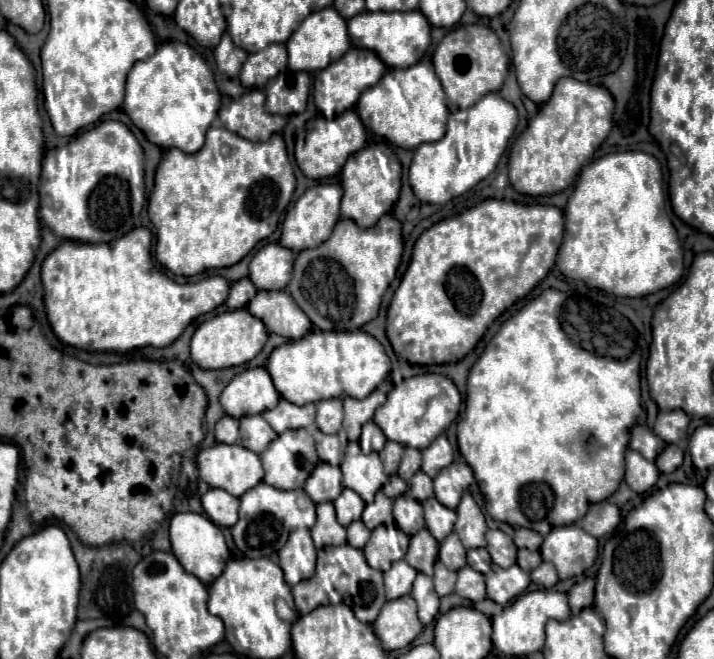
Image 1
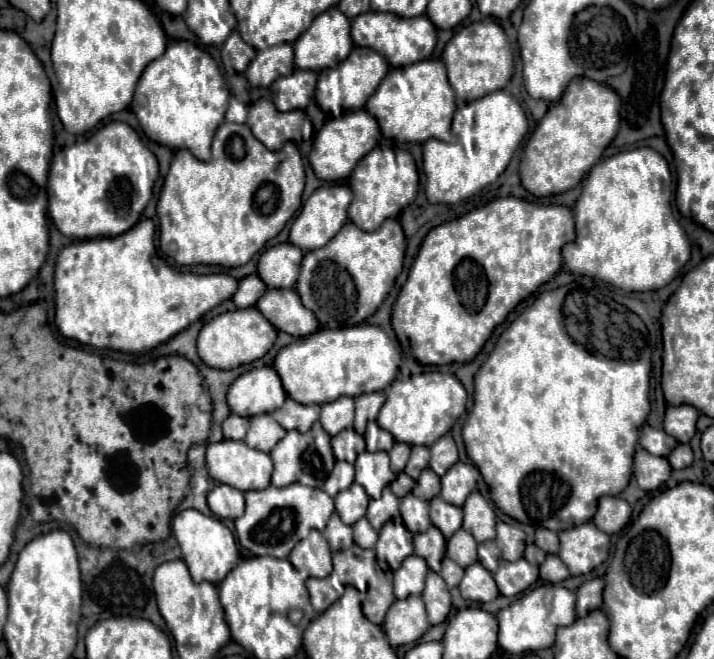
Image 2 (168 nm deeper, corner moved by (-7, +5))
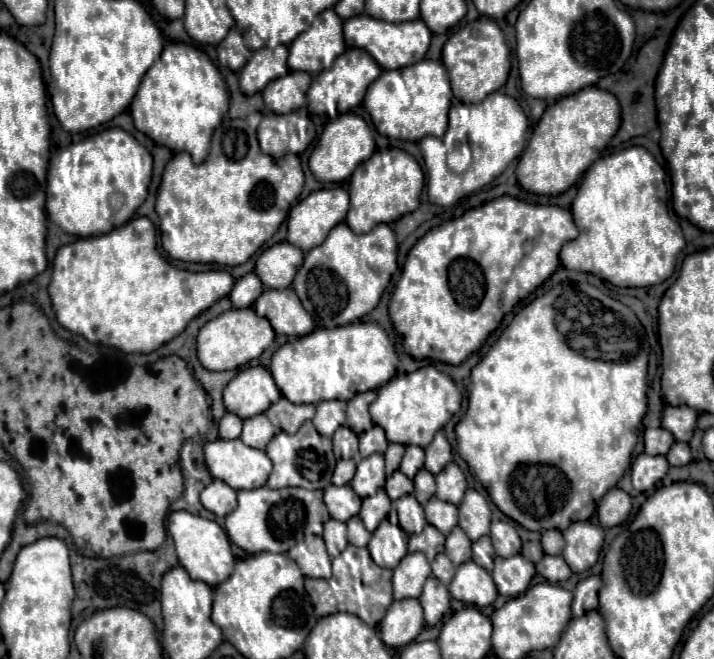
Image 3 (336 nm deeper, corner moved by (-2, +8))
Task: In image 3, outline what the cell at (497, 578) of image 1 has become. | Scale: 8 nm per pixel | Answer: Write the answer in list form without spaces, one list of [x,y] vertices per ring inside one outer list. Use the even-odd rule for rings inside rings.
[[[516,554],[512,558],[494,558],[492,578],[502,596],[518,596],[526,592],[532,582],[532,576],[534,564],[528,562],[522,554]]]

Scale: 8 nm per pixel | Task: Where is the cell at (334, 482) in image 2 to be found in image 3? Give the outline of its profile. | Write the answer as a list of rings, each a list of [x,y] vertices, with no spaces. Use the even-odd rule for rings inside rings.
[[[340,460],[340,462],[336,464],[334,476],[332,476],[332,484],[336,484],[336,486],[348,484],[348,482],[354,478],[354,472],[356,472],[354,460]]]

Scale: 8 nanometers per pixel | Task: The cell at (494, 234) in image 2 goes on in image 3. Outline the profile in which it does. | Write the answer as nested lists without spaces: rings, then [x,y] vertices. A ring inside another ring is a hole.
[[[512,196],[496,198],[492,202],[486,202],[486,204],[478,206],[478,208],[468,210],[464,216],[460,216],[456,220],[450,220],[450,222],[442,224],[442,226],[432,228],[408,252],[408,258],[406,258],[404,268],[402,268],[402,278],[396,284],[392,300],[389,303],[389,316],[393,326],[390,339],[396,351],[410,354],[416,360],[436,360],[436,362],[444,362],[444,364],[462,364],[470,354],[474,354],[486,342],[490,332],[494,332],[500,326],[502,318],[514,308],[514,304],[518,304],[522,298],[526,298],[530,292],[534,292],[542,282],[546,282],[552,276],[552,272],[560,266],[558,254],[560,254],[562,244],[568,242],[568,240],[574,240],[576,236],[578,236],[578,228],[576,228],[574,220],[572,220],[570,210],[555,205],[530,204],[524,200],[512,198]]]

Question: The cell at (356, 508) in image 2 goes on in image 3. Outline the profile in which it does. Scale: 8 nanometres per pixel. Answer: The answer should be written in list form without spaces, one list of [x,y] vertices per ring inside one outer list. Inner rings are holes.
[[[332,484],[324,490],[324,502],[334,520],[348,522],[348,518],[352,518],[360,512],[362,498],[350,488],[350,484],[346,484],[346,486]]]

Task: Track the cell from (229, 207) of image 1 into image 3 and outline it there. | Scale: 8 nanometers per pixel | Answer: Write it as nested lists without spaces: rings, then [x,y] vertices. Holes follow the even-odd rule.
[[[224,118],[222,124],[214,130],[210,156],[202,164],[194,164],[188,152],[178,152],[166,164],[162,182],[156,198],[156,214],[160,216],[160,234],[162,248],[170,258],[182,262],[200,262],[200,264],[222,264],[222,266],[240,266],[244,264],[258,248],[274,236],[280,224],[286,220],[288,212],[298,200],[304,188],[304,172],[296,154],[288,154],[280,160],[262,154],[256,130],[244,120]]]

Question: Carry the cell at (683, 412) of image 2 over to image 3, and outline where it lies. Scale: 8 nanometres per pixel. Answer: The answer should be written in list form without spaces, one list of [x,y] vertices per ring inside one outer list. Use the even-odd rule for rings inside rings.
[[[666,406],[664,416],[662,416],[662,428],[670,430],[676,440],[680,442],[690,442],[694,428],[696,428],[698,412],[692,410],[690,406]]]

